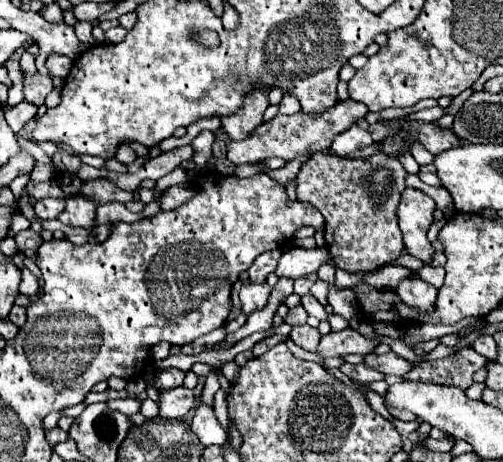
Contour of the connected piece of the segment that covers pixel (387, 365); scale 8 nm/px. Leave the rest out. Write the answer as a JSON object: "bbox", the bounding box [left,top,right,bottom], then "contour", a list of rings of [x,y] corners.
{"bbox":[365,352,421,376],"contour":[[[373,352],[373,354],[367,354],[367,360],[365,360],[367,366],[377,368],[377,370],[381,370],[383,374],[399,374],[399,376],[407,374],[407,370],[409,370],[413,364],[419,364],[419,362],[421,362],[421,360],[409,362],[409,360],[401,358],[401,356],[397,356],[395,352],[389,352],[389,354],[383,354],[383,356],[379,356],[379,354]]]}

